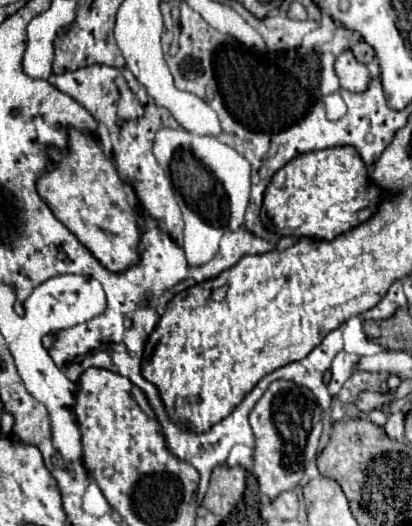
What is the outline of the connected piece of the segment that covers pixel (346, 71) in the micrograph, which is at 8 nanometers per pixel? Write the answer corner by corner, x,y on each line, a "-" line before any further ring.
346,51
336,59
336,75
340,79
342,89
348,89
352,93
364,91
370,85
370,73
366,65
356,61
352,51

